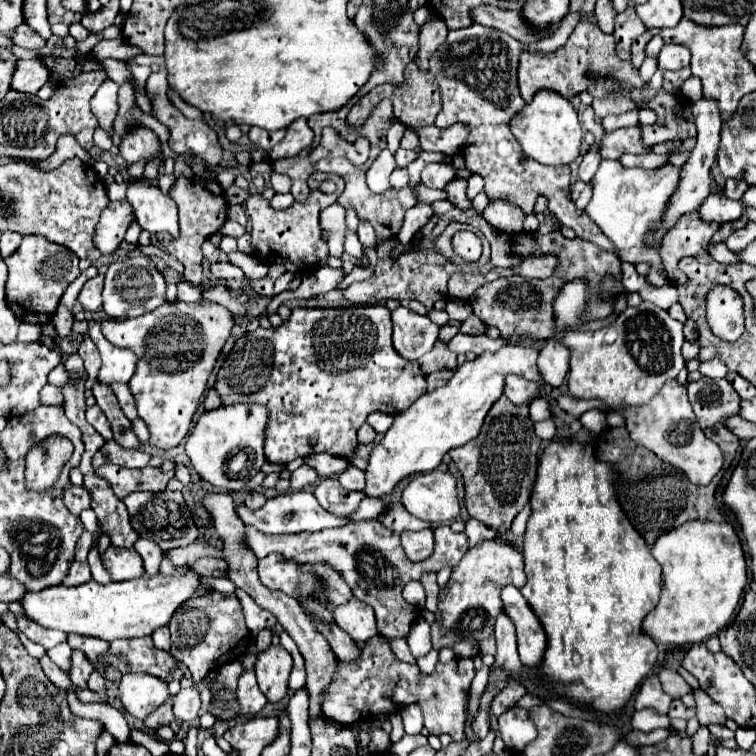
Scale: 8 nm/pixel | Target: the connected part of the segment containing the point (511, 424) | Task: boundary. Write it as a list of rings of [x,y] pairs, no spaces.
[[[502,397],[488,411],[478,437],[462,447],[450,449],[450,457],[464,481],[464,505],[470,517],[494,529],[496,537],[502,537],[510,529],[512,519],[530,499],[540,447],[542,439],[534,433],[528,405],[514,405]]]

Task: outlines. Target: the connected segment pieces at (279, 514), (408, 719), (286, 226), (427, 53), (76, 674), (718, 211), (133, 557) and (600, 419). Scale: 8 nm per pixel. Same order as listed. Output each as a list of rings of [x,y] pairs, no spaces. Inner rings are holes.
[[[290,491],[280,493],[264,503],[264,507],[252,511],[246,505],[236,505],[236,513],[242,519],[242,523],[256,527],[264,535],[284,535],[284,533],[302,533],[302,531],[320,531],[326,527],[340,527],[348,521],[338,521],[336,515],[330,515],[320,507],[316,497],[310,491]]]
[[[408,705],[402,713],[402,719],[404,719],[404,729],[406,733],[420,733],[422,731],[422,711],[418,705]]]
[[[314,173],[312,175],[312,193],[306,199],[306,203],[296,203],[284,211],[274,211],[268,201],[264,201],[260,195],[250,195],[246,201],[246,215],[252,221],[252,251],[258,259],[264,263],[282,263],[286,271],[302,275],[306,271],[326,267],[328,265],[328,247],[324,239],[320,237],[318,227],[318,215],[324,207],[336,203],[340,193],[344,191],[344,181],[338,175],[332,173]],[[324,181],[334,181],[336,191],[332,195],[320,191],[320,185]]]
[[[430,19],[426,21],[418,31],[418,55],[416,63],[420,69],[428,69],[428,59],[438,49],[438,45],[446,39],[448,29],[442,23],[442,19]]]
[[[80,651],[72,653],[72,671],[70,671],[70,679],[78,689],[86,689],[88,687],[88,677],[94,671],[94,667],[90,667],[90,661],[86,657],[80,655]]]
[[[710,193],[696,209],[698,217],[706,223],[734,221],[742,215],[742,211],[744,211],[744,207],[740,205],[740,201],[728,199],[724,193]]]
[[[110,545],[102,555],[102,563],[112,575],[112,581],[128,581],[142,577],[142,559],[134,549],[118,549]]]
[[[590,409],[590,411],[586,411],[586,413],[580,417],[580,421],[582,421],[582,425],[584,425],[588,431],[592,431],[592,433],[602,433],[602,429],[608,427],[608,425],[606,425],[606,415],[604,415],[604,411],[600,411],[600,409]]]

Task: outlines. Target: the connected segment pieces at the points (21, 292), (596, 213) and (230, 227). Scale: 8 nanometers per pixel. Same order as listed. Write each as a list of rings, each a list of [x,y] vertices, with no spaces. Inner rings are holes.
[[[26,235],[18,251],[4,259],[8,265],[8,283],[6,283],[6,301],[14,315],[20,321],[28,323],[46,323],[52,319],[58,301],[66,287],[80,275],[78,255],[68,247],[54,245],[42,235]]]
[[[602,159],[592,179],[594,195],[586,205],[586,213],[618,247],[622,261],[650,265],[648,283],[654,287],[666,285],[668,275],[658,249],[648,245],[646,237],[662,221],[666,213],[666,205],[670,203],[670,197],[676,193],[680,185],[680,173],[682,173],[682,167],[674,167],[672,163],[666,163],[664,167],[658,167],[658,169],[628,169],[620,161]]]
[[[227,220],[223,226],[220,228],[219,232],[222,235],[232,236],[234,238],[238,238],[242,236],[245,232],[245,227],[240,224]]]

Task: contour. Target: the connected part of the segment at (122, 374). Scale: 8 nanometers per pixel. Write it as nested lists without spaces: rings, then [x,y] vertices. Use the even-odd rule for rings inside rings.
[[[96,321],[90,323],[90,331],[88,331],[90,339],[94,341],[94,345],[100,351],[100,359],[102,359],[102,367],[98,371],[96,381],[102,385],[114,385],[114,383],[128,383],[134,367],[136,367],[136,355],[132,351],[126,349],[118,349],[114,347],[110,341],[104,339],[100,327]]]

